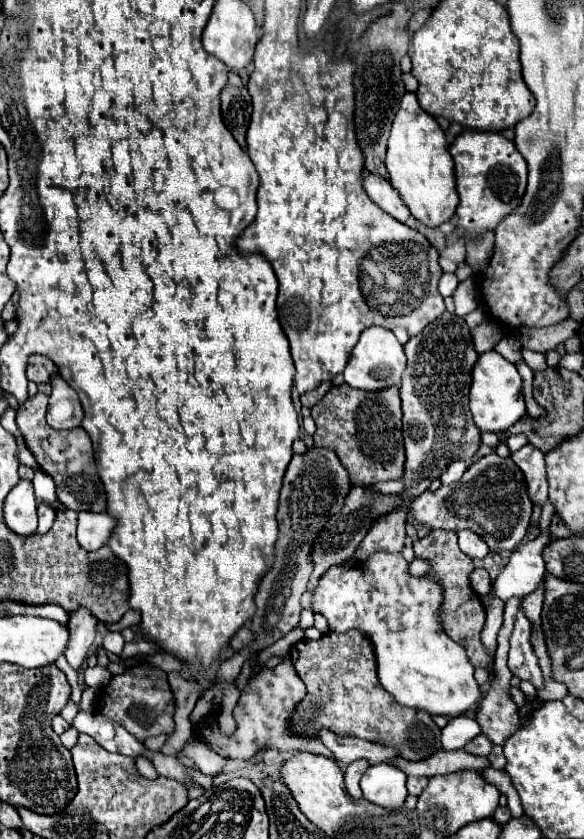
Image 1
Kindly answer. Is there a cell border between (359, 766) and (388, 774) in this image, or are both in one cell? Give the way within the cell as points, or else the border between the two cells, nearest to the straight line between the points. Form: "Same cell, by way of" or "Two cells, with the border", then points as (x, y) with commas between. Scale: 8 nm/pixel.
Two cells, with the border (363, 798), (363, 791), (360, 785), (361, 778), (363, 777), (363, 774), (368, 770), (368, 767), (370, 765)

